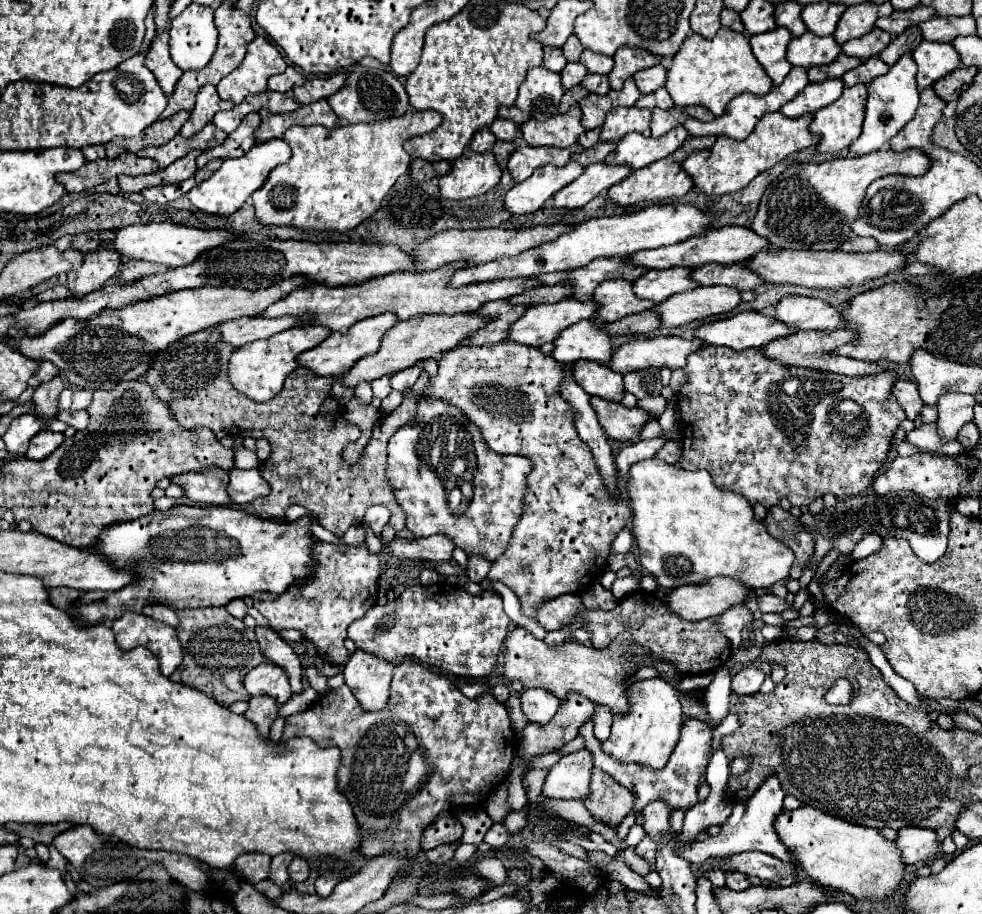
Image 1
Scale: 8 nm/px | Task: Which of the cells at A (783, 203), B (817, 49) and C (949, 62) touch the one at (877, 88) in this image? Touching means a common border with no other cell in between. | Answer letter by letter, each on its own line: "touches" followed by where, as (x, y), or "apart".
A: touches (869, 152)
B: apart
C: touches (916, 71)

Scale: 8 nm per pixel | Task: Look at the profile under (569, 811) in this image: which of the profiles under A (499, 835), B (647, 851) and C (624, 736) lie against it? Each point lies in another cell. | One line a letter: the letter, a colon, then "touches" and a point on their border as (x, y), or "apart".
A: apart
B: apart
C: apart

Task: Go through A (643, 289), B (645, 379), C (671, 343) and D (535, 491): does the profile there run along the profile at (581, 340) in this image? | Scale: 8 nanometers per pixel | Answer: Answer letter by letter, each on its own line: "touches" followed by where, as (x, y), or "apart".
A: apart
B: apart
C: touches (611, 357)
D: touches (556, 360)

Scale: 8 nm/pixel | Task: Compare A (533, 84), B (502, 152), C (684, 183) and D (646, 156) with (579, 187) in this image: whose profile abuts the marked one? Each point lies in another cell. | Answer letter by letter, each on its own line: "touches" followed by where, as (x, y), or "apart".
A: apart
B: apart
C: touches (621, 180)
D: touches (618, 164)

